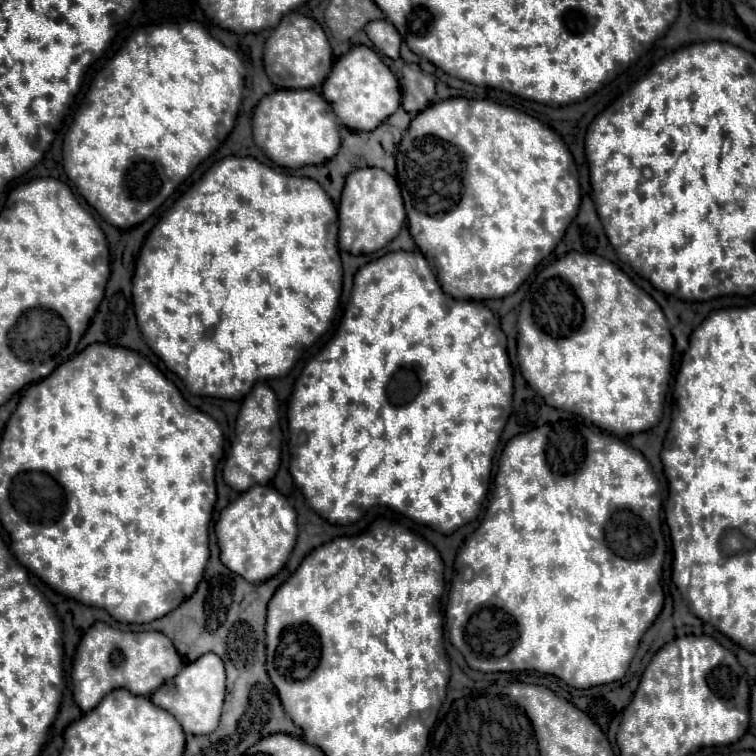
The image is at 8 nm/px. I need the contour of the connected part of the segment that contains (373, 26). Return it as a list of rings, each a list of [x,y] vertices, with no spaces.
[[[371,20],[365,26],[365,32],[369,36],[369,40],[375,44],[375,48],[389,56],[389,58],[397,58],[399,56],[399,46],[401,46],[401,34],[395,30],[395,26],[389,20]]]

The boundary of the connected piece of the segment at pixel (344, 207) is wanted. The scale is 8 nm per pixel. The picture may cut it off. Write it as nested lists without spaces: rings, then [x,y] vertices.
[[[357,168],[347,174],[339,202],[339,248],[351,254],[371,254],[389,244],[405,222],[399,186],[381,168]]]

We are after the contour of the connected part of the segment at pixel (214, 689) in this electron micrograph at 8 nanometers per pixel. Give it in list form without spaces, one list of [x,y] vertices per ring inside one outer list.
[[[203,654],[195,662],[183,666],[183,670],[169,682],[169,686],[161,686],[153,692],[151,700],[173,714],[177,722],[183,726],[187,734],[211,734],[221,716],[223,700],[225,700],[225,666],[217,654]]]

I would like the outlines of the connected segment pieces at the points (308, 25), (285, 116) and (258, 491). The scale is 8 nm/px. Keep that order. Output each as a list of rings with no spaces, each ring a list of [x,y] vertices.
[[[291,12],[267,38],[263,48],[263,64],[269,80],[277,88],[313,88],[323,84],[327,78],[333,64],[333,52],[327,34],[315,18]]]
[[[275,90],[259,100],[253,112],[253,140],[279,166],[301,168],[333,158],[341,138],[331,104],[315,90]]]
[[[253,486],[225,506],[215,524],[221,562],[247,582],[265,582],[287,562],[297,540],[297,514],[289,500],[273,486]]]

